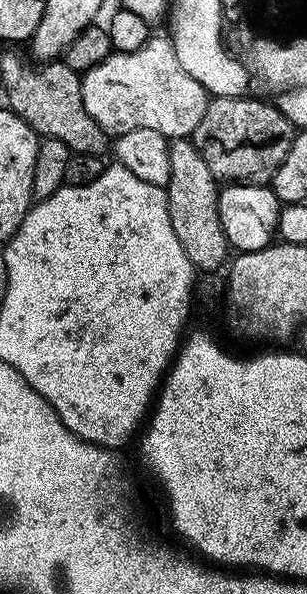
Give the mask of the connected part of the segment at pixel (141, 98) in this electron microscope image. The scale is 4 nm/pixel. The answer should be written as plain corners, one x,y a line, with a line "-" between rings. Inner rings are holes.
152,36
151,40
132,53
112,52
97,67
90,69
88,73
82,74
83,102
85,111
94,119
100,127
106,129
108,134
118,135
125,129
136,129
137,127
149,127
149,131
161,131
165,139
176,137
190,138
194,134
197,123
201,123
201,115
205,115
209,94
207,90
177,63
175,49
171,46
166,36

